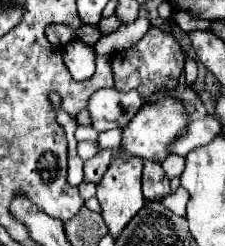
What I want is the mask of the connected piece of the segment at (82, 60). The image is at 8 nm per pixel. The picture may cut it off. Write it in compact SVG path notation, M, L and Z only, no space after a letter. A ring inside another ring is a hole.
M74 39L64 47L64 63L74 81L84 81L84 79L92 77L94 59L96 59L94 47L80 39Z

